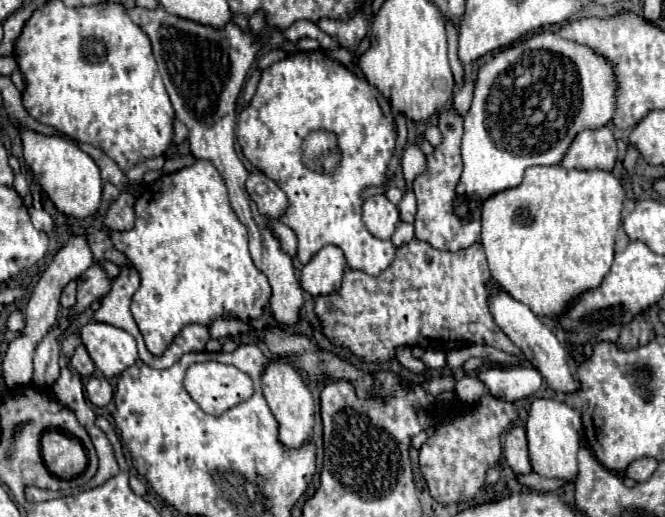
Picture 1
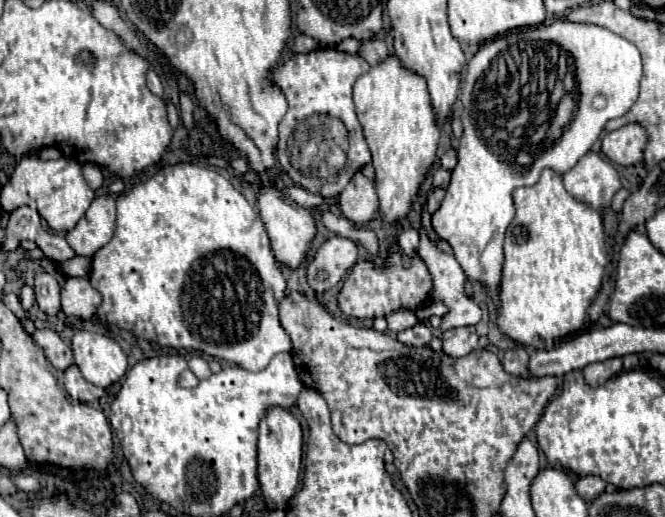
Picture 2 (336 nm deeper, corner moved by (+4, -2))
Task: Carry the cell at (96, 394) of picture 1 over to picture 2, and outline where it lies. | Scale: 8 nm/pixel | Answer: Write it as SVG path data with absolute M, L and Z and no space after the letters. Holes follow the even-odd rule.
M76 365L64 371L64 387L72 399L78 399L82 403L94 403L104 395L104 389L88 383Z

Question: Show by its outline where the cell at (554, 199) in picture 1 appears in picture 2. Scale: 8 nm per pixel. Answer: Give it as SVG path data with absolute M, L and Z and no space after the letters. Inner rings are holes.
M544 169L536 185L514 189L512 199L516 205L516 215L506 229L504 241L506 257L500 283L498 327L512 341L518 341L522 345L556 343L584 327L586 309L602 285L604 269L608 265L602 213L574 199L564 189L562 177L552 169Z

